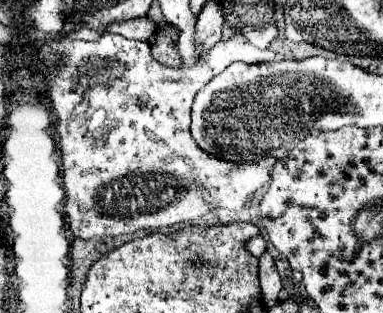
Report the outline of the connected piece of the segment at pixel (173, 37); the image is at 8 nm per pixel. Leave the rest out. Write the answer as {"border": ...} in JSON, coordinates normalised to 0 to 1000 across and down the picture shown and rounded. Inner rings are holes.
{"border":[[[428,80],[418,86],[402,137],[397,137],[397,182],[428,208],[470,214],[475,188],[460,169],[460,131],[465,131],[465,93]]]}

